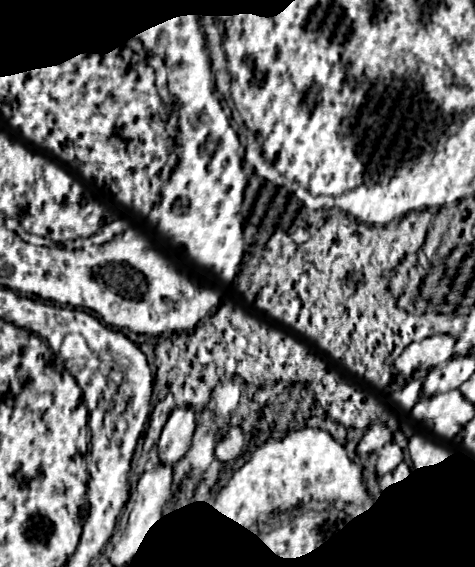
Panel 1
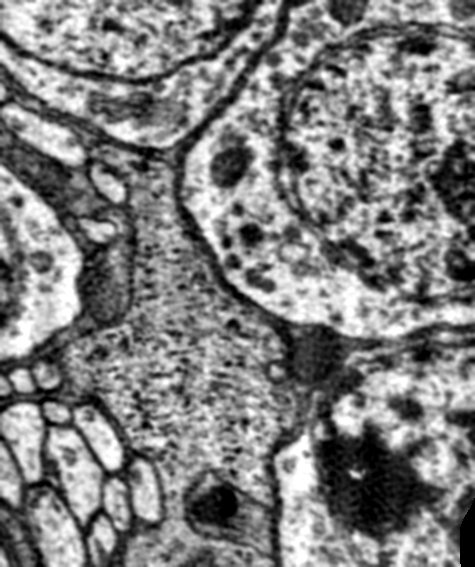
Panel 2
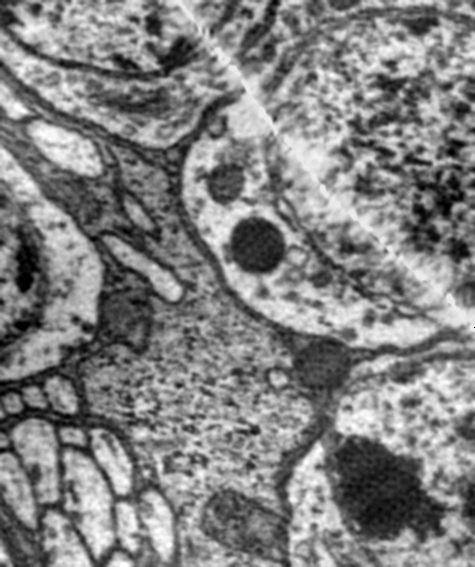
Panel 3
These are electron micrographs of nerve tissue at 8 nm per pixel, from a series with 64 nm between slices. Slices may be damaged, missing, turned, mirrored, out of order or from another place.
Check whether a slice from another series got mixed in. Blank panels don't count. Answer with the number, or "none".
none

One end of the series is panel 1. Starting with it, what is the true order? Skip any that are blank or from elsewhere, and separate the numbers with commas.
1, 2, 3

